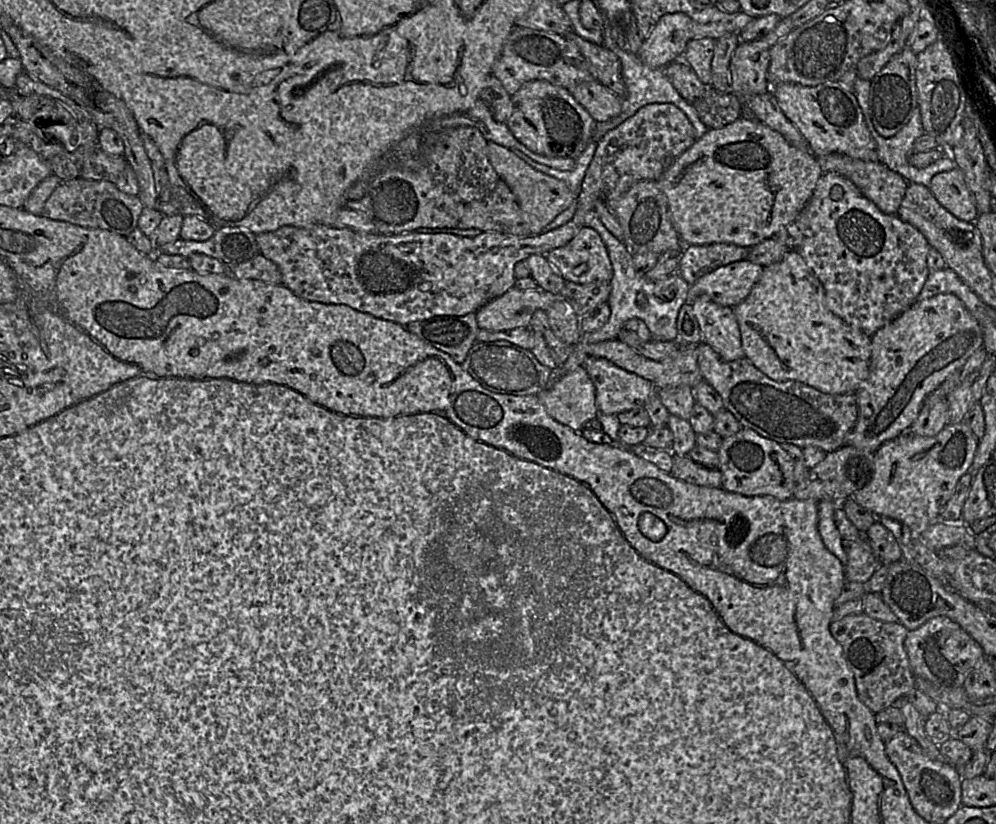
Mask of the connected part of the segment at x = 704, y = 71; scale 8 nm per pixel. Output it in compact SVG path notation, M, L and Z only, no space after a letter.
M712 38L691 39L682 55L683 60L694 70L699 80L710 86L712 73L711 63L716 40Z

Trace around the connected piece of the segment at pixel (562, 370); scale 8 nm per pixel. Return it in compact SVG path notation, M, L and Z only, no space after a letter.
M595 214L589 216L585 226L594 229L604 242L613 268L613 276L610 281L610 294L607 300L611 313L608 321L599 330L582 333L579 342L573 347L568 359L554 368L554 373L559 373L559 379L580 365L584 365L586 358L585 345L598 343L618 338L623 324L633 318L645 322L652 333L652 340L675 341L677 340L676 321L681 307L687 304L690 285L678 274L673 273L665 279L652 281L646 275L640 275L633 267L633 254L624 242L613 236Z

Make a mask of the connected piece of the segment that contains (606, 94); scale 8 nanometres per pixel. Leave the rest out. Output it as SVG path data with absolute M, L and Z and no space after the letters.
M595 79L578 84L570 93L596 122L605 122L622 110L622 99Z

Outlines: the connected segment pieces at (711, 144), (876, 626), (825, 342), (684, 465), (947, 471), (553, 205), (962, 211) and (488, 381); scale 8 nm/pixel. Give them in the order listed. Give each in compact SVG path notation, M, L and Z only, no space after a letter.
M740 117L722 128L709 129L672 163L657 185L667 199L671 222L684 245L725 243L753 247L797 219L821 176L822 169L811 152L792 146L757 119Z
M864 613L852 614L833 620L830 624L830 632L842 647L843 656L853 675L859 699L875 714L892 707L897 700L906 698L915 689L915 675L904 647L904 641L909 630L904 625L882 622Z
M790 250L781 261L763 268L763 272L759 281L753 287L748 297L738 306L733 308L733 313L735 314L739 325L741 343L745 358L747 358L762 373L775 381L798 381L825 394L841 395L856 392L868 377L868 369L871 357L871 338L858 329L848 325L845 321L833 314L828 309L826 305L825 290L821 282L815 276L813 271L808 267L800 253L796 250Z
M673 455L673 477L698 486L722 487L722 474L718 468L708 468L697 464L688 455Z
M962 421L950 424L932 437L923 437L911 432L905 432L897 438L882 444L874 453L874 472L869 482L852 499L872 512L876 517L889 517L908 526L915 537L922 529L939 520L939 516L948 500L951 498L955 487L965 473L968 472L973 462L980 439L971 428Z
M487 142L486 154L495 172L514 194L529 225L529 236L543 234L543 229L573 202L574 194L564 181L535 170L512 150L494 142Z
M959 168L937 173L928 188L936 200L956 218L974 222L978 217L979 212Z
M506 340L476 341L461 364L483 388L503 395L540 395L547 389L551 370L541 364L530 349L524 349Z

